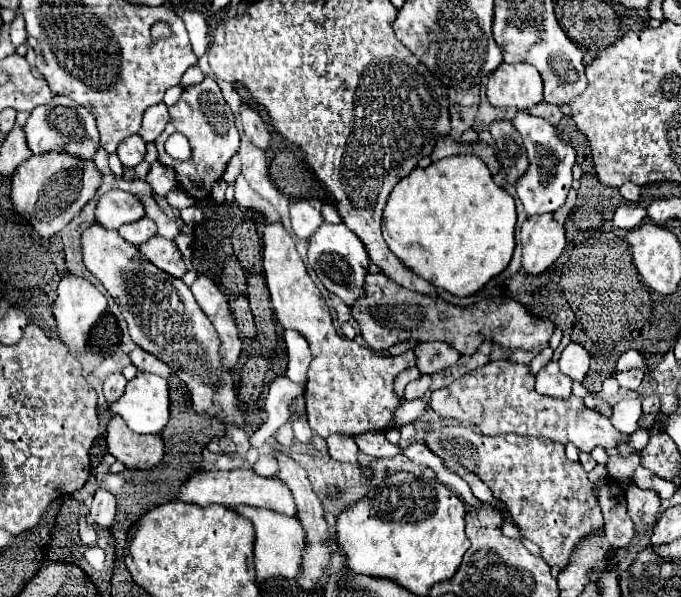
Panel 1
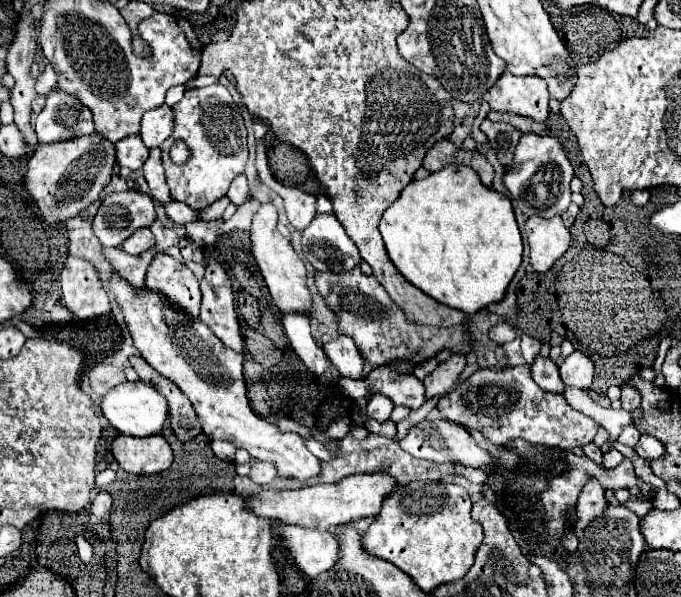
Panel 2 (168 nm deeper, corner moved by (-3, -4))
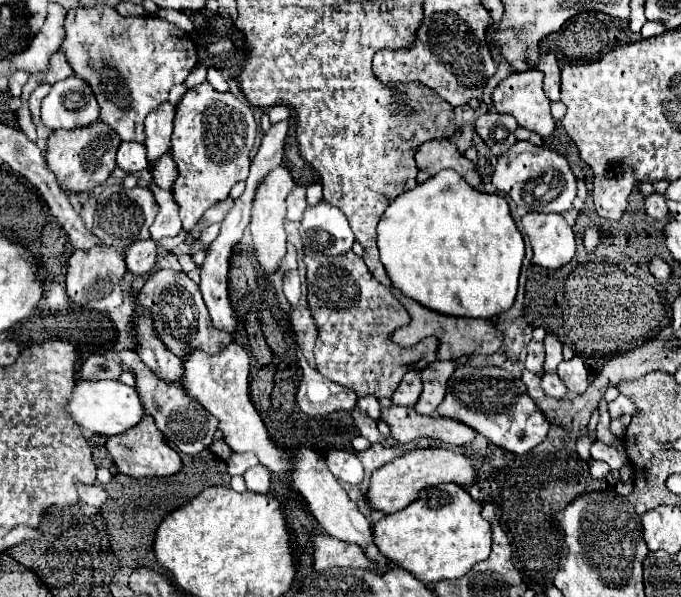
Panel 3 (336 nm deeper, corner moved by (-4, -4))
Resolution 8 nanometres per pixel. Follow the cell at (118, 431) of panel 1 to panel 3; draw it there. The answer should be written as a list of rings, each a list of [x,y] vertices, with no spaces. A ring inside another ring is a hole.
[[[144,417],[140,421],[140,425],[136,425],[134,429],[128,429],[122,435],[108,437],[106,449],[110,451],[118,471],[124,475],[136,477],[136,479],[138,477],[166,477],[166,475],[174,475],[182,469],[180,455],[172,447],[168,447],[164,435],[158,431],[152,417]]]

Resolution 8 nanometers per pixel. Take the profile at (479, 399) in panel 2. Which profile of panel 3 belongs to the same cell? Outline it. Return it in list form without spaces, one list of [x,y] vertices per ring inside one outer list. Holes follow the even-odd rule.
[[[458,365],[448,383],[448,393],[438,407],[438,415],[470,425],[488,441],[512,453],[526,453],[528,449],[542,443],[550,431],[548,417],[528,395],[528,387],[524,385],[524,381],[500,367]]]

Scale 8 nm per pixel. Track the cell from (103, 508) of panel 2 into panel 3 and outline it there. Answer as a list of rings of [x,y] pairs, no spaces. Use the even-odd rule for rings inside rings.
[[[80,485],[78,493],[80,493],[80,501],[86,505],[92,505],[92,507],[100,507],[107,499],[107,493],[100,485],[98,487],[96,485]]]

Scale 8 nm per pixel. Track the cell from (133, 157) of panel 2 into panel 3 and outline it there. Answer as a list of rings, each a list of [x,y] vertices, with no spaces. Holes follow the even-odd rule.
[[[124,143],[120,145],[118,149],[118,155],[116,155],[116,163],[120,169],[124,169],[126,173],[138,173],[142,169],[148,167],[148,161],[146,161],[146,147],[142,143]]]

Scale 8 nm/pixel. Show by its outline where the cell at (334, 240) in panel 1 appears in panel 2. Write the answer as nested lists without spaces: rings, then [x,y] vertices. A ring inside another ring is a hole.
[[[317,213],[309,227],[301,231],[301,237],[303,255],[317,271],[343,273],[361,263],[357,245],[347,237],[333,213]]]

